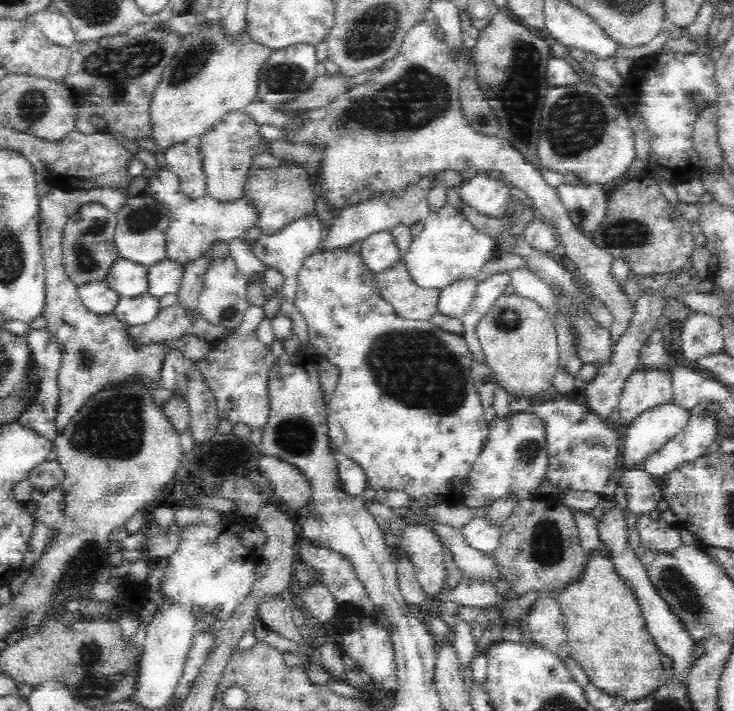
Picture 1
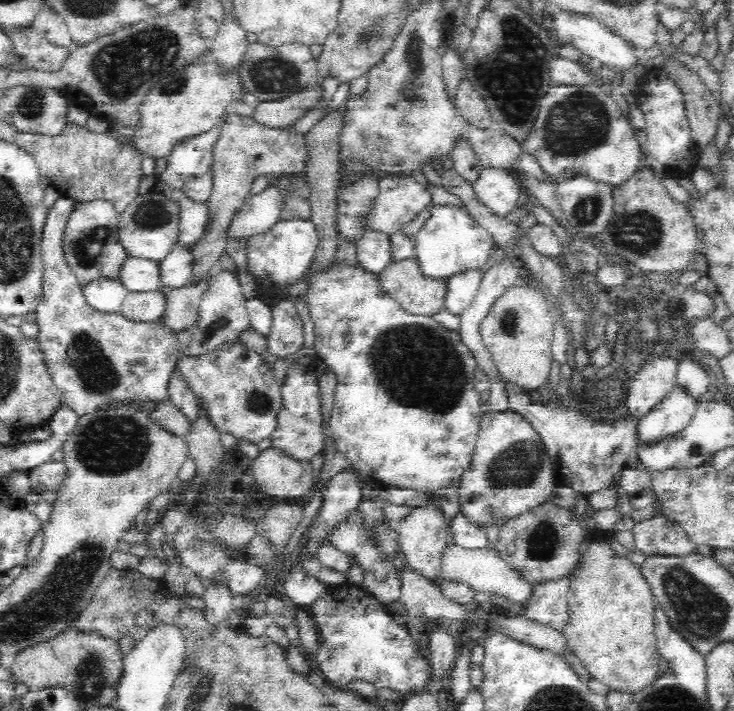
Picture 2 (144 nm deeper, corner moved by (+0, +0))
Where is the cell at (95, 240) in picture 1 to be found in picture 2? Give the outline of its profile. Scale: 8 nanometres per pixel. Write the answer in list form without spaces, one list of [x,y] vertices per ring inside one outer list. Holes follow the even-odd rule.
[[[106,200],[80,202],[74,208],[64,232],[64,256],[82,286],[94,280],[116,280],[122,262],[128,258],[118,240],[118,220],[120,214]]]

